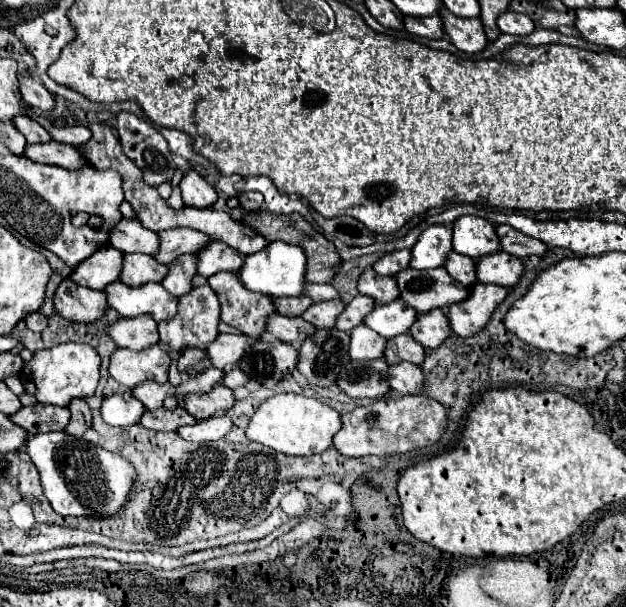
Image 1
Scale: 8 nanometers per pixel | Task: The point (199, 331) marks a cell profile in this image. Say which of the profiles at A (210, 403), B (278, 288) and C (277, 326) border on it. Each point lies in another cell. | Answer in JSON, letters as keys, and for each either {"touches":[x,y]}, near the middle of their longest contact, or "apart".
{"A":"apart","B":"apart","C":"apart"}

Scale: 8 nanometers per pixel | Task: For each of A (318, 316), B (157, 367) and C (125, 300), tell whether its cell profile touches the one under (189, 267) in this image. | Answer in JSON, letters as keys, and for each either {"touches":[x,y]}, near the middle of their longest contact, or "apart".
{"A":"apart","B":"apart","C":{"touches":[169,291]}}

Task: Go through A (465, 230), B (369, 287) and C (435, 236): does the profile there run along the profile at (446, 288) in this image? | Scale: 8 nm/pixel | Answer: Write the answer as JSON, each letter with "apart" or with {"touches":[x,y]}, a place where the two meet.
{"A":"apart","B":{"touches":[397,286]},"C":{"touches":[426,268]}}

